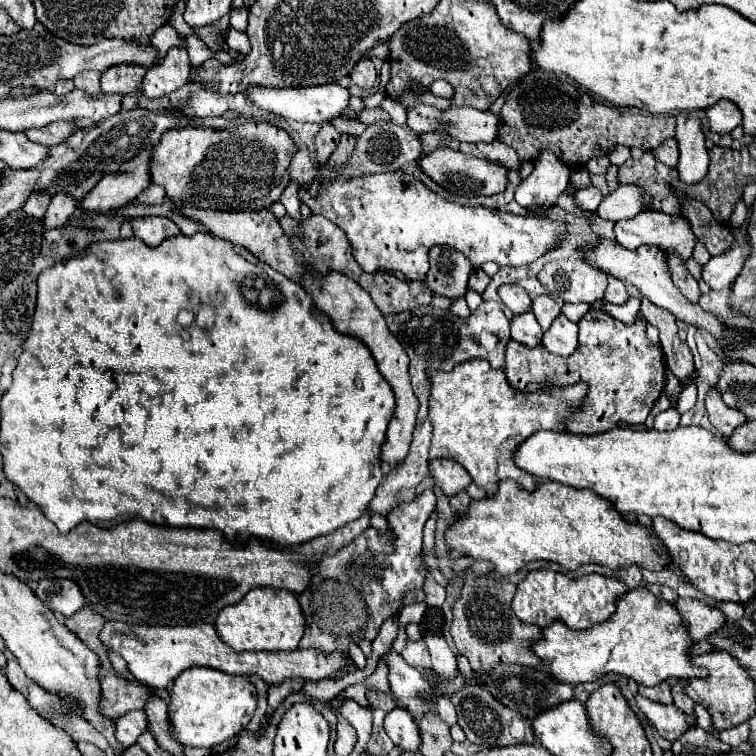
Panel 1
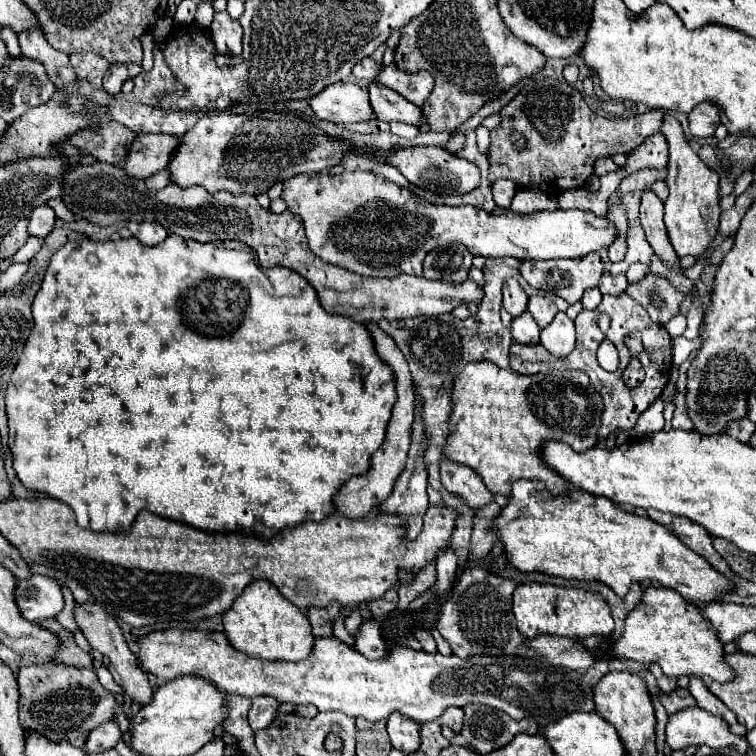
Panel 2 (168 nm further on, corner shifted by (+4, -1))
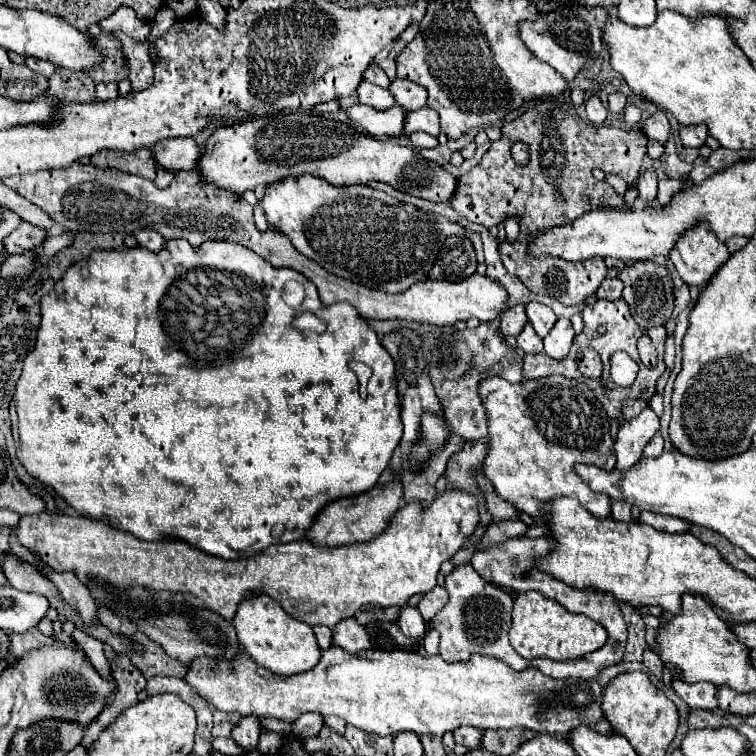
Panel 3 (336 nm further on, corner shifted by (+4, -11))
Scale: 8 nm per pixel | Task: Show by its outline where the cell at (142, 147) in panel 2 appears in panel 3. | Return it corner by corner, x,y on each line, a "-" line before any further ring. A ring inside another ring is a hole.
191,137
161,139
153,147
153,159
157,167
171,173
195,169
197,155
201,155
201,147

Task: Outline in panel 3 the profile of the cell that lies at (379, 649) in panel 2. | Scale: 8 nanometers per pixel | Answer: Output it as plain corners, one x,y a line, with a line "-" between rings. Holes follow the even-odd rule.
345,619
333,629
333,643
341,649
347,649
349,653
359,653
371,649
369,633
363,625
359,625
355,619

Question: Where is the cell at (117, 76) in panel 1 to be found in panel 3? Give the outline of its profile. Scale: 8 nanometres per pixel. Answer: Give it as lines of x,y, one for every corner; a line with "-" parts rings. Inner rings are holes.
99,83
97,85
97,101
109,101
109,99
117,99
119,91
117,91
117,83

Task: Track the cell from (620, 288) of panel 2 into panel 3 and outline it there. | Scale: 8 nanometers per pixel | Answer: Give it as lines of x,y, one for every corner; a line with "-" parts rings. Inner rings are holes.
607,277
601,287
597,289
597,297
599,299
621,299
621,291
623,291
623,283
619,277

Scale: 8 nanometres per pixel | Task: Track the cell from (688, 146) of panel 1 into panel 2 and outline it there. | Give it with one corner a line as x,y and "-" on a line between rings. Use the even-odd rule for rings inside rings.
665,113
665,121
661,125
661,133
665,135
669,143
669,163
667,163
667,187
669,187
669,199
665,201
665,227
669,233
669,241
673,249
679,253
679,257
693,255
701,257
709,245
713,243
717,235
717,223
719,223
719,173
709,169
699,155
689,147
683,129
679,121

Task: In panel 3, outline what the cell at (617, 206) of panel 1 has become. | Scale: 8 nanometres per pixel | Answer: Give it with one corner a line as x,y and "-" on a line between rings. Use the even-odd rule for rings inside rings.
663,179
663,181
659,181
657,201
659,201
663,207
667,207
667,205
671,203
673,195
679,191
679,187
681,187
681,181
679,181
679,179

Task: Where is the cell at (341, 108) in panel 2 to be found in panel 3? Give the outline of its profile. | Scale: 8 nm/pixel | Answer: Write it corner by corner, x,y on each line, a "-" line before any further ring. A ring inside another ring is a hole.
353,105
345,109
349,121
353,121
361,133
373,135
373,137
399,137
403,129
403,119
405,119
405,109
393,107
393,111
377,111
369,105

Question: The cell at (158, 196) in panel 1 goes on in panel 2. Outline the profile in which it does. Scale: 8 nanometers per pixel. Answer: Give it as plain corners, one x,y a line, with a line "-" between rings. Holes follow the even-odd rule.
165,169
165,171
159,171
159,173
155,173
155,175
151,175
151,177
147,177
147,179
145,179
147,187
149,187
149,189
153,189
153,191
163,189
169,181
171,181
171,177
169,177
167,169

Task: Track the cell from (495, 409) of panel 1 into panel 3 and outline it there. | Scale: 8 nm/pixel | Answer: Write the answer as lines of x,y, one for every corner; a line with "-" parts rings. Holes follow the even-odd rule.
493,375
493,377
481,379
477,391
479,391
481,403
483,403
485,411
487,411
487,439
485,439
485,441
487,441
487,445
489,445
487,457
485,457
483,463
481,463
481,473
493,483
497,495
501,495
503,501
509,501
509,503
515,505
519,511
523,511
523,513
527,513
527,515
531,515
531,517
541,519
541,509
543,509
543,505
549,503
553,497
573,497
573,495
577,495
579,503
581,503
591,515
601,517
601,519
607,517
607,515
611,515
611,503
609,503
609,499
605,499
605,495
593,495
593,493
589,491
589,487
585,487
585,483
581,483
581,477
579,477
579,475
573,475
573,463
593,463
593,465
603,467
603,469
613,469
613,467
615,467
613,441
611,441
611,435
609,435
609,421
607,421
605,409
601,407
597,395
593,393
591,387
587,387
587,383
577,381
577,379
567,379
567,377
561,377
561,375
551,375
551,377
535,379
535,381
523,379
523,383
509,383
509,381
505,381
503,377

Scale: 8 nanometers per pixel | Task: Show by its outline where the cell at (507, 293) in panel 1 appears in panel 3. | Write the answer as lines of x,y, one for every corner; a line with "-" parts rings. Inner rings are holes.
513,305
509,307
501,317
501,333
503,335
519,335
519,331
527,323
525,305

